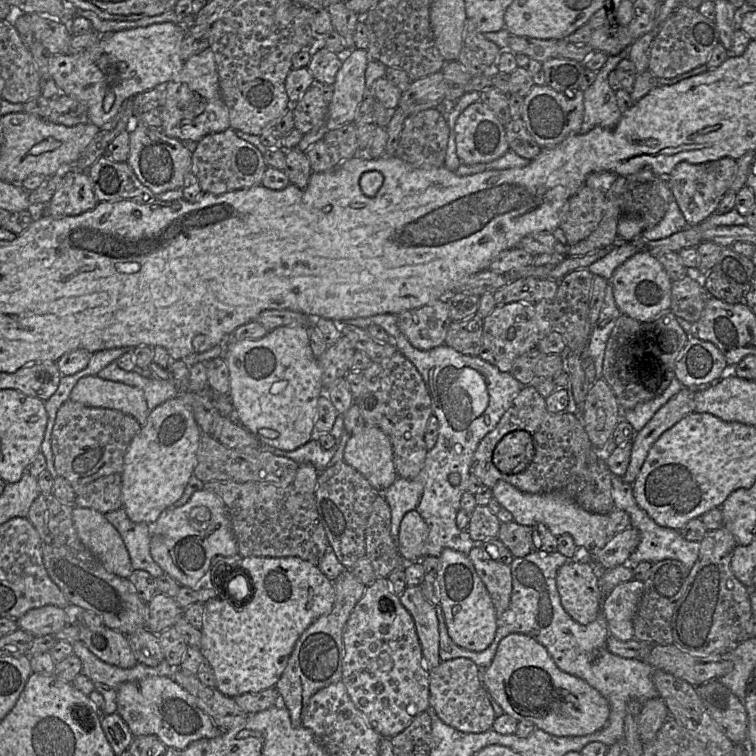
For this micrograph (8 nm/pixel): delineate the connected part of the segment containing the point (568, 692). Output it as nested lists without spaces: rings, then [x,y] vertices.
[[[509,634],[498,644],[491,665],[480,673],[484,688],[504,714],[532,723],[555,737],[579,737],[602,729],[610,705],[584,680],[561,671],[542,645],[523,634]]]

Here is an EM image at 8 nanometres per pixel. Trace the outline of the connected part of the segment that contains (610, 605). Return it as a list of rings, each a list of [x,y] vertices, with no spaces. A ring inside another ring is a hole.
[[[630,580],[618,584],[602,602],[602,614],[610,636],[620,641],[634,638],[634,617],[644,591],[644,582]]]

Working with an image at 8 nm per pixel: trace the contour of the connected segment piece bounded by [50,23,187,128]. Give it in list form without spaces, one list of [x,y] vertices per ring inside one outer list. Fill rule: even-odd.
[[[157,23],[109,34],[79,54],[55,55],[50,60],[50,76],[60,94],[83,103],[91,124],[101,128],[119,112],[129,98],[154,88],[162,88],[182,70],[181,44],[187,31],[179,24]],[[107,94],[114,95],[114,105],[109,111],[103,107]]]

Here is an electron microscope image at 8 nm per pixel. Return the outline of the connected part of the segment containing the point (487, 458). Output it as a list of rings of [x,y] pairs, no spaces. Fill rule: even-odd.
[[[534,385],[524,386],[520,390],[497,426],[481,440],[471,460],[469,472],[489,489],[497,482],[504,481],[530,494],[568,492],[589,513],[605,515],[615,509],[611,496],[611,472],[592,446],[583,428],[578,408],[576,414],[565,411],[559,414],[548,412],[545,399]],[[514,431],[526,431],[530,434],[535,454],[524,471],[506,475],[494,466],[492,455],[498,442]]]

